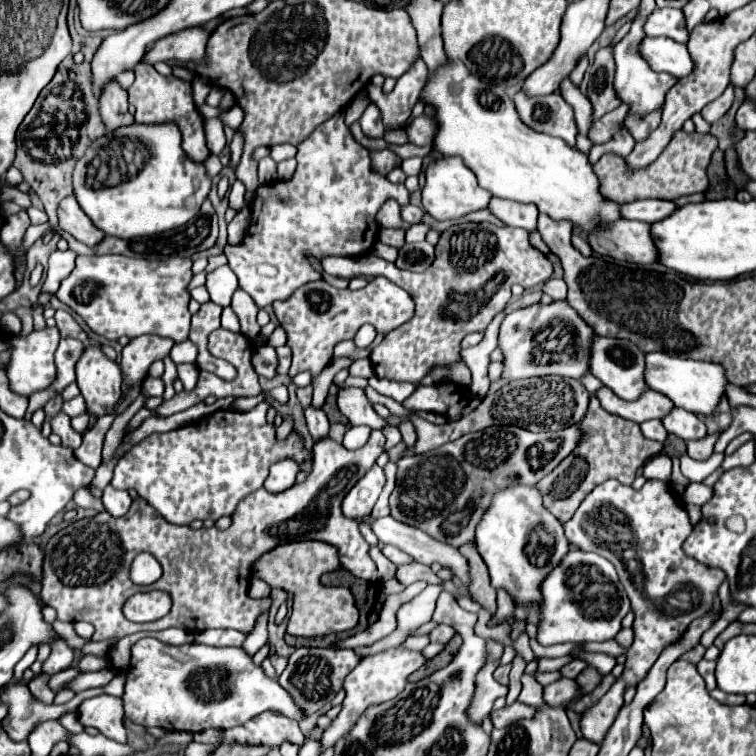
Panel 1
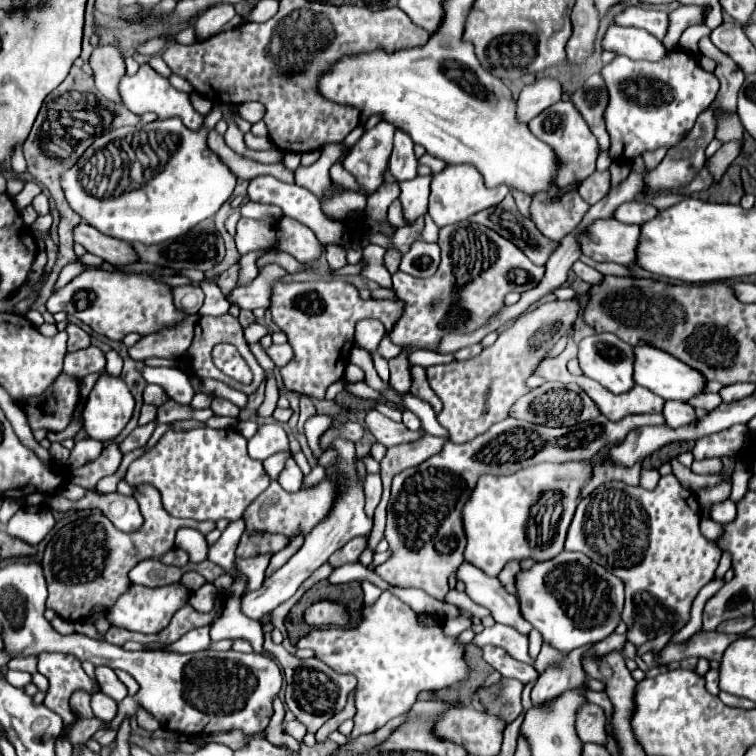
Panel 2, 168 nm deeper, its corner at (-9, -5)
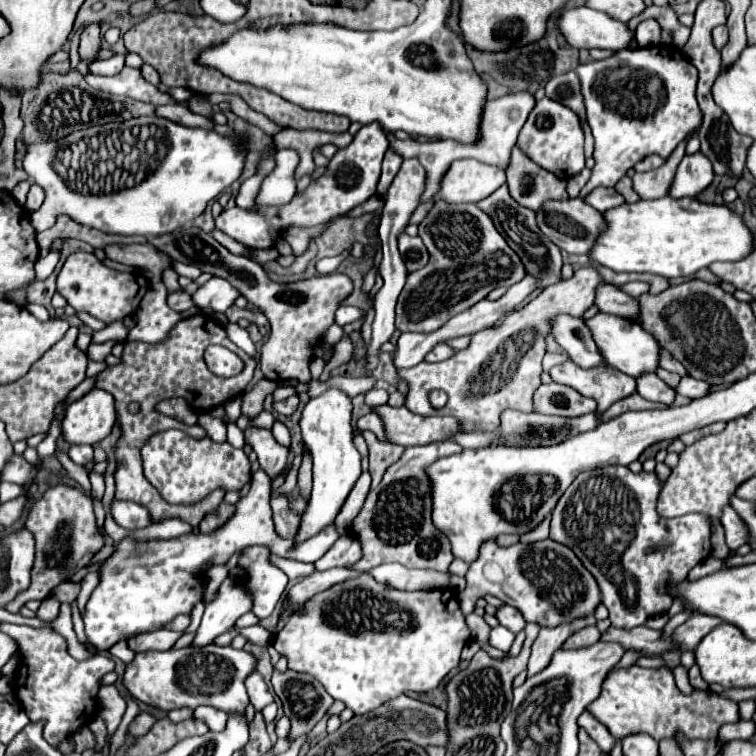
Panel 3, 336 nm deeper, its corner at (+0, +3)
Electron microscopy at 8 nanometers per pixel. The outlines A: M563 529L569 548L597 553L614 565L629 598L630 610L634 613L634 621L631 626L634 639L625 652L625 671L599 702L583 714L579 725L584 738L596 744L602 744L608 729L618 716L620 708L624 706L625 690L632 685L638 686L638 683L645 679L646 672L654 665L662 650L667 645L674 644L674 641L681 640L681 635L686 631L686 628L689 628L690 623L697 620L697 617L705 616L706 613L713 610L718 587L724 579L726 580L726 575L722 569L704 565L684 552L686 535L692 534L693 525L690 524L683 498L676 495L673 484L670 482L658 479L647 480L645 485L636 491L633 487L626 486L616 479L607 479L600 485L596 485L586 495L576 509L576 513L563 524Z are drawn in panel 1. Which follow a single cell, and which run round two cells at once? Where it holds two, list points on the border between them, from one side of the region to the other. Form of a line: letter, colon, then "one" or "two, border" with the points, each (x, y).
A: one

